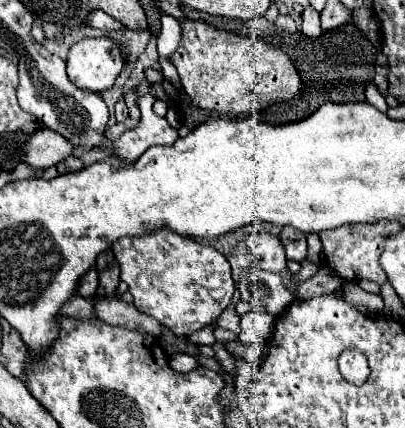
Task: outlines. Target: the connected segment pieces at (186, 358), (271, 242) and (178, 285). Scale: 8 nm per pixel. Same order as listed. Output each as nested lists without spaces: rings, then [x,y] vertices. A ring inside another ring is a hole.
[[[177,354],[177,356],[171,358],[169,364],[171,364],[171,368],[175,372],[191,372],[191,370],[195,370],[199,366],[199,362],[189,354]]]
[[[251,232],[251,236],[247,238],[247,246],[255,258],[257,268],[267,272],[277,272],[277,274],[287,270],[285,250],[279,238],[267,232]]]
[[[169,230],[153,236],[121,238],[113,244],[113,254],[137,310],[157,318],[177,336],[189,336],[217,322],[233,298],[235,282],[229,260],[215,248],[199,244],[193,238],[175,236]]]

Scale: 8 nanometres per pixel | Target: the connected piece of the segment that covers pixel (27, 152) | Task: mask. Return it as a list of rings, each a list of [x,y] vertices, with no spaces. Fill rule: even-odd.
[[[41,128],[23,146],[23,160],[35,168],[49,168],[73,154],[73,144],[49,128]]]

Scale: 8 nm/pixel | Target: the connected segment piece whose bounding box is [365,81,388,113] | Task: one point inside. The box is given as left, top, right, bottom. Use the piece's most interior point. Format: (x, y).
(373, 94)

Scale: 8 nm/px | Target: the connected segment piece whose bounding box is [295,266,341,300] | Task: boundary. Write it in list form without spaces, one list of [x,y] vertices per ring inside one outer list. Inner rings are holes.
[[[319,268],[319,272],[309,278],[307,282],[301,282],[295,286],[295,298],[297,300],[311,300],[315,296],[323,296],[323,294],[331,294],[341,286],[337,274],[333,276],[333,270],[329,268]]]

